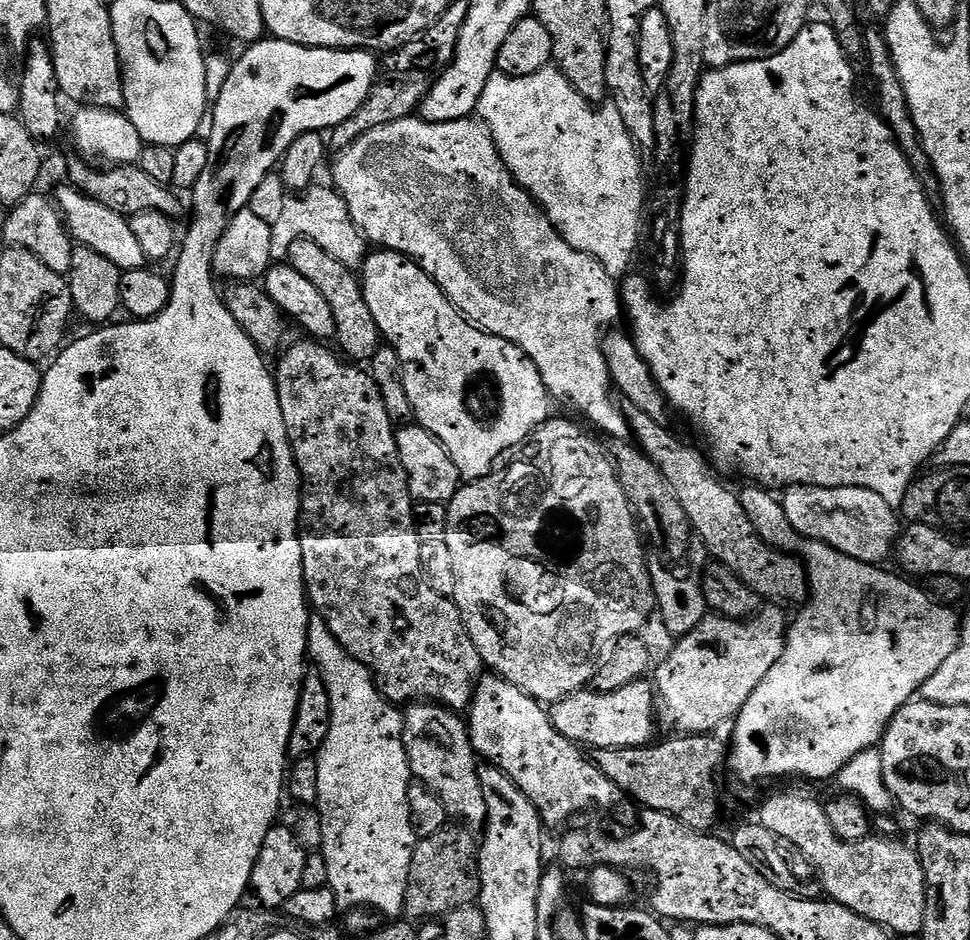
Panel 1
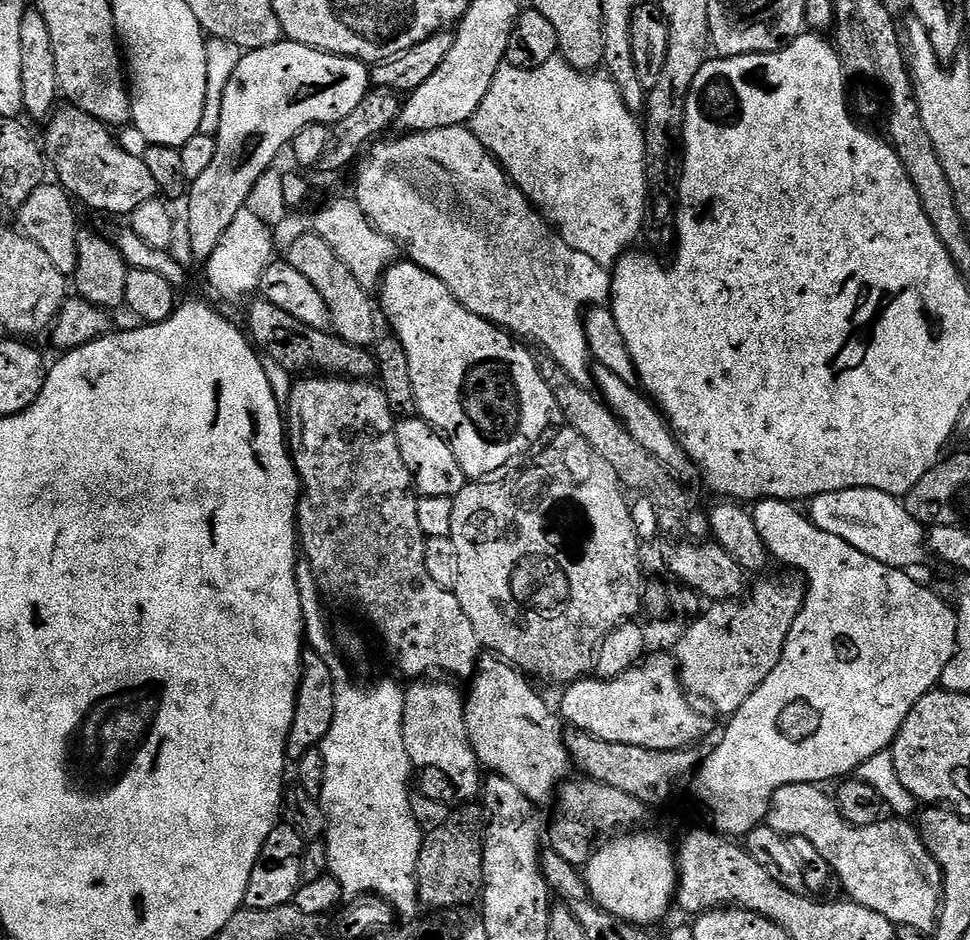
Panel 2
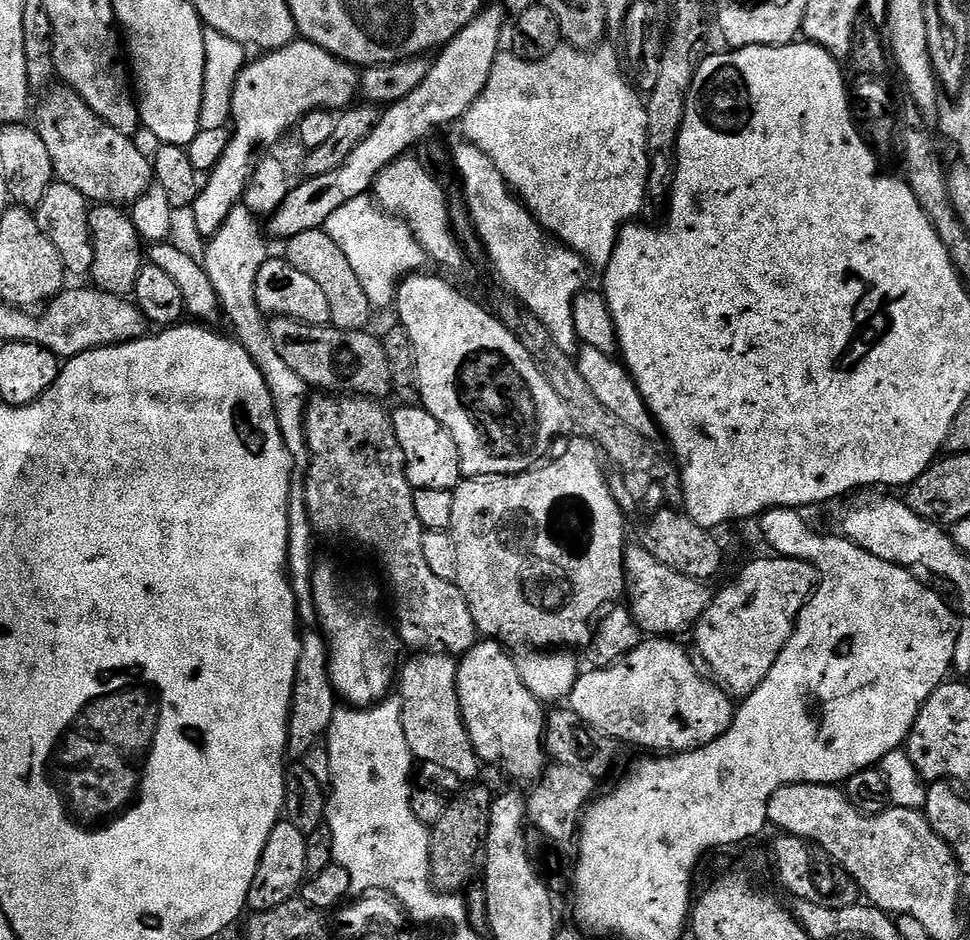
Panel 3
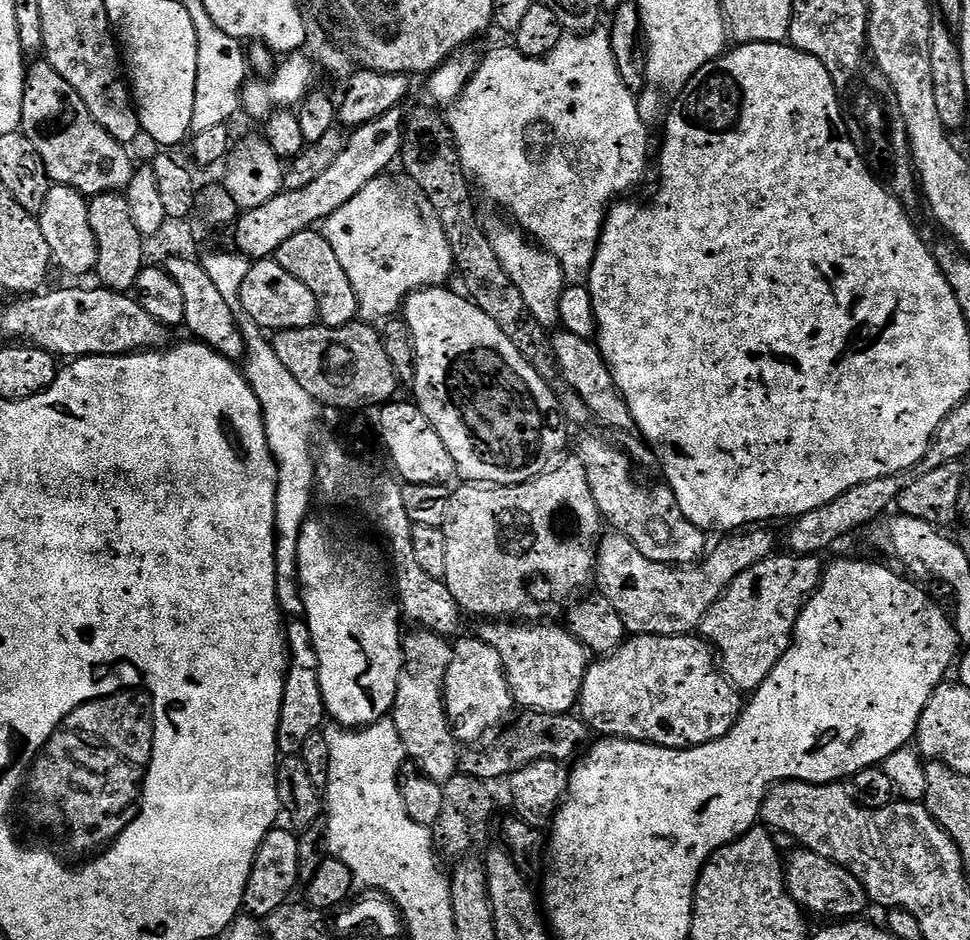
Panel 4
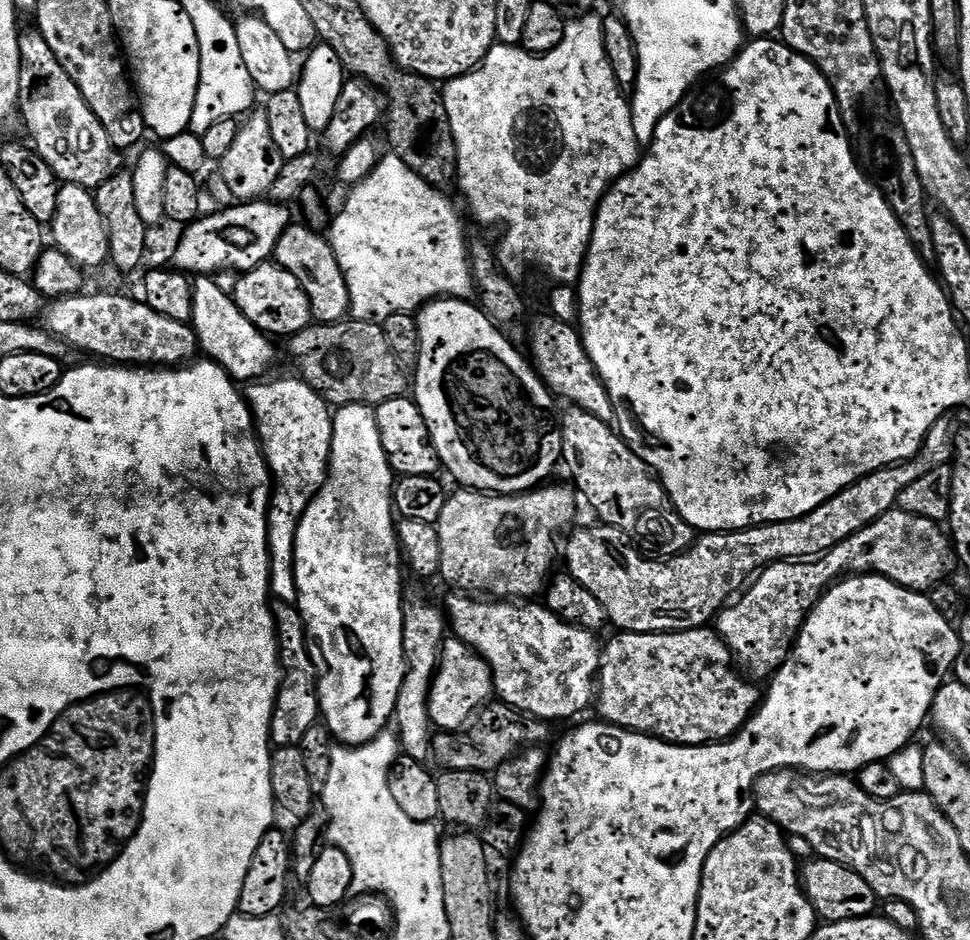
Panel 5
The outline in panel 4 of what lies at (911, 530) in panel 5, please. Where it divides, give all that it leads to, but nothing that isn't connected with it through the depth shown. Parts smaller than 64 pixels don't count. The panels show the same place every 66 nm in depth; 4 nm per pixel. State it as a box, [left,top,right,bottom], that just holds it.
[698,554,822,694]

